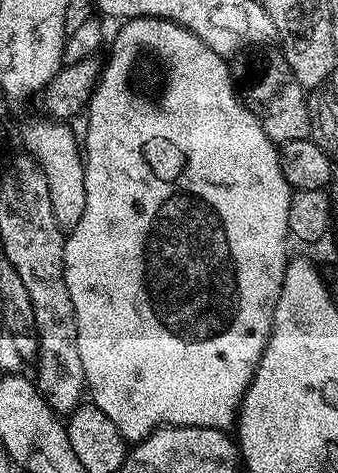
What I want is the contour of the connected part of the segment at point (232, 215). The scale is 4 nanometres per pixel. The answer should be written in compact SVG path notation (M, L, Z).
M130 18L122 26L125 27L113 38L113 47L109 50L109 59L103 62L100 67L97 86L93 90L93 95L89 98L87 107L89 123L85 126L85 138L83 134L87 204L83 208L83 216L79 220L79 224L75 224L68 231L65 239L65 283L67 284L67 292L71 292L71 304L75 308L79 360L83 360L83 372L85 373L88 397L93 397L90 398L92 405L98 406L115 423L115 428L119 428L119 432L124 436L126 443L136 444L143 441L153 431L160 430L163 426L198 426L199 428L225 430L236 423L237 411L245 395L245 389L251 384L253 373L256 372L259 360L265 351L265 345L273 327L273 317L279 300L279 292L283 288L285 270L289 267L291 235L287 224L287 208L289 207L291 191L287 180L283 176L281 155L278 147L269 139L267 132L261 127L261 121L257 119L257 115L239 97L234 75L233 78L229 75L229 66L225 63L228 61L222 55L217 54L211 48L207 48L207 44L203 44L203 40L199 40L199 36L195 36L187 28L183 28L166 18Z

